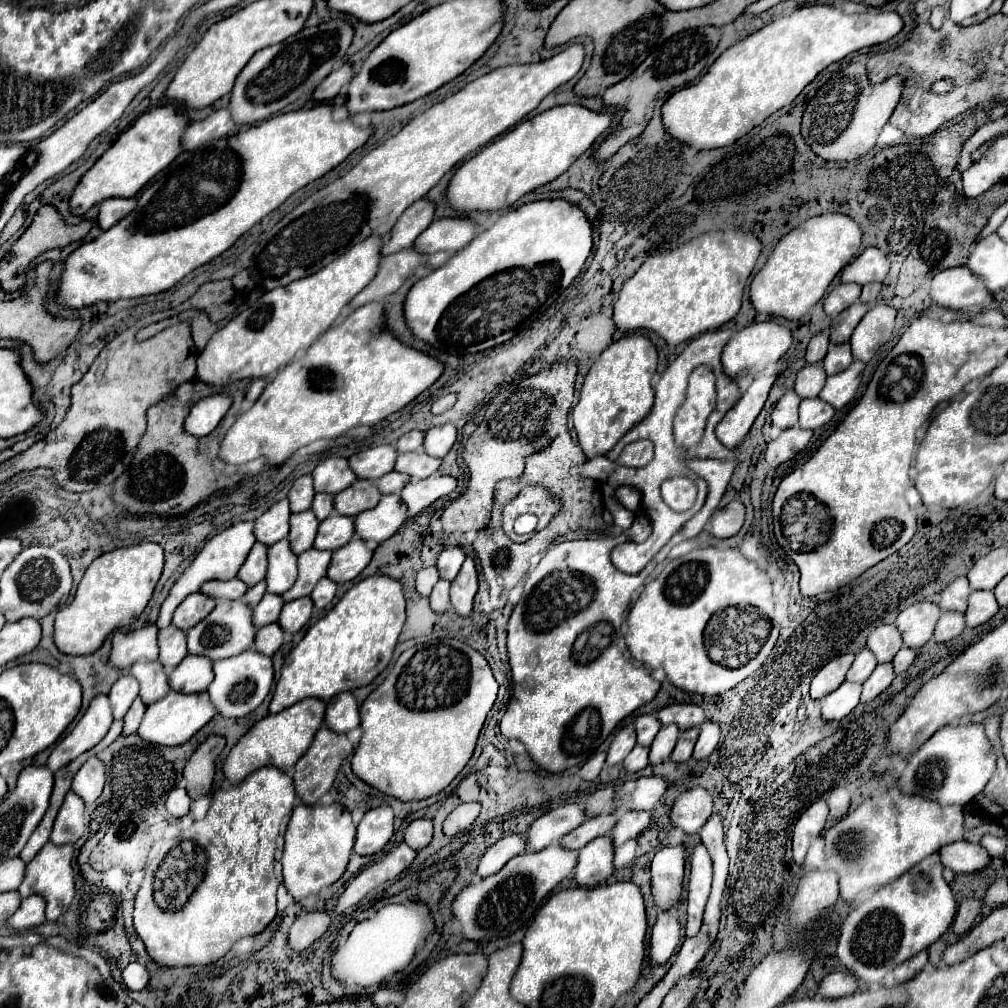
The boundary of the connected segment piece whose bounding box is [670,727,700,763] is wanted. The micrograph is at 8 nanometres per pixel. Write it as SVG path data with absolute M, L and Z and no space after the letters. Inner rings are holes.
M692 727L692 729L680 733L678 743L676 743L676 747L670 755L672 761L682 763L682 761L688 761L692 757L692 751L694 751L694 745L696 745L696 739L698 739L698 731L700 731L698 727Z

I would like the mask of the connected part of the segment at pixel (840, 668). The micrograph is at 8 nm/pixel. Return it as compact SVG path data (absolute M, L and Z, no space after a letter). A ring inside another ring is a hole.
M846 653L846 655L840 655L836 659L832 659L830 663L826 663L818 673L816 677L812 679L812 685L810 685L810 697L812 699L822 699L826 697L828 693L832 693L834 689L838 689L844 679L846 679L846 671L850 669L854 661L854 653Z

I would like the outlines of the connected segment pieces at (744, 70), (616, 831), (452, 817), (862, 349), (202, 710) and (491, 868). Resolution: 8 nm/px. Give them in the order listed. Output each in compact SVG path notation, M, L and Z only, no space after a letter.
M834 5L796 9L728 47L696 85L676 91L662 107L664 127L672 137L678 137L694 149L732 145L774 111L790 105L830 63L862 47L884 43L898 35L902 27L904 21L896 11L848 15Z
M628 811L622 817L618 817L616 827L612 829L612 841L614 845L622 845L628 839L634 839L640 835L642 829L650 823L648 811Z
M462 803L444 821L444 835L452 837L452 835L464 831L468 825L474 823L474 819L478 815L480 815L480 803Z
M880 303L870 307L850 337L852 355L862 363L868 363L874 353L890 339L894 331L894 317L896 309L890 305Z
M170 691L164 699L152 703L146 713L144 719L140 723L138 735L154 745L182 745L186 743L196 731L200 731L212 717L216 715L216 707L212 705L212 701L208 699L206 693L194 693L194 695L184 695L178 691Z
M508 835L502 837L500 841L496 841L480 859L478 869L476 869L476 877L488 877L498 873L514 855L524 853L526 849L526 841L520 835Z

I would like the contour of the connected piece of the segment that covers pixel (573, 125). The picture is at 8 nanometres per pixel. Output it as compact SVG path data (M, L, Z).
M582 105L552 107L544 113L516 125L506 135L502 135L494 143L486 145L478 155L474 155L466 163L462 163L462 167L454 173L454 177L448 185L448 195L446 195L448 203L460 211L494 211L500 207L514 205L522 195L560 177L584 151L590 149L590 145L610 127L610 123L612 123L612 113L598 113L598 111L592 111Z

